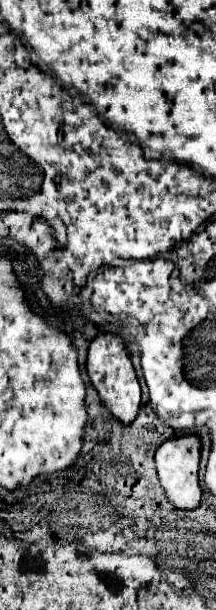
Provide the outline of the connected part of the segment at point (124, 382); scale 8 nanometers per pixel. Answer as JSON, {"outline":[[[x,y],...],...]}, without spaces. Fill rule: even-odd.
{"outline":[[[111,333],[99,335],[93,339],[89,345],[89,355],[87,355],[87,375],[93,383],[93,387],[99,391],[101,403],[119,419],[123,425],[131,425],[139,413],[139,403],[141,403],[141,387],[135,377],[135,369],[131,365],[131,359],[125,351],[125,343]]]}

